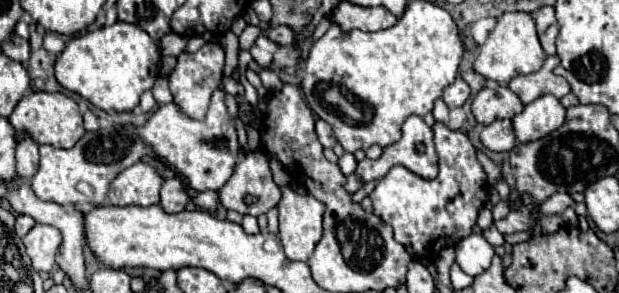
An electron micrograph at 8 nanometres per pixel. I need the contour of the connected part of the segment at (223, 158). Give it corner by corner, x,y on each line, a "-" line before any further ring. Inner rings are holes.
216,90
212,94
210,110
202,122
186,118
174,104
162,104
158,110
150,116
146,126
136,128
138,136
158,150
162,158
166,158
170,164
174,164
196,190
220,190
230,174
234,172
234,164
238,162
238,138
234,130
234,122
230,120
224,104
226,94
222,90
-
222,120
224,120
224,132
222,132

